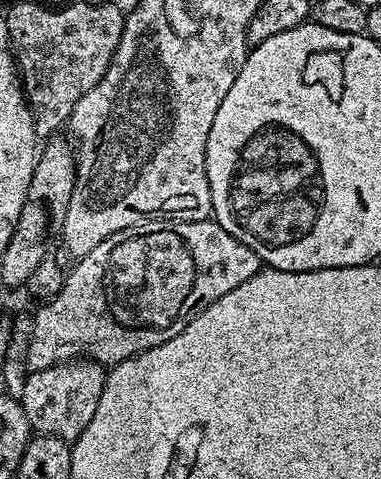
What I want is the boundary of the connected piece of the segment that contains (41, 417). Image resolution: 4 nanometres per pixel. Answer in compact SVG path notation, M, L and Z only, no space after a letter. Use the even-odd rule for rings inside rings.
M72 359L48 369L28 372L24 391L18 399L36 434L60 437L62 441L73 443L81 431L89 427L89 419L93 419L93 411L97 411L97 403L106 382L107 373L99 362Z

